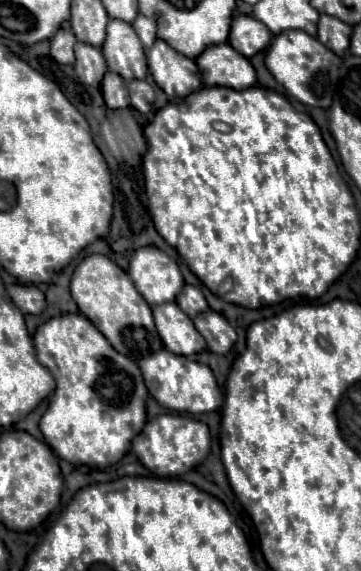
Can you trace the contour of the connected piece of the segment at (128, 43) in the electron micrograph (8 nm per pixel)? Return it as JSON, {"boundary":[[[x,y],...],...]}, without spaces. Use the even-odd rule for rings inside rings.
{"boundary":[[[110,20],[106,28],[106,42],[102,46],[108,68],[120,74],[124,80],[146,78],[146,54],[144,46],[128,22]]]}

